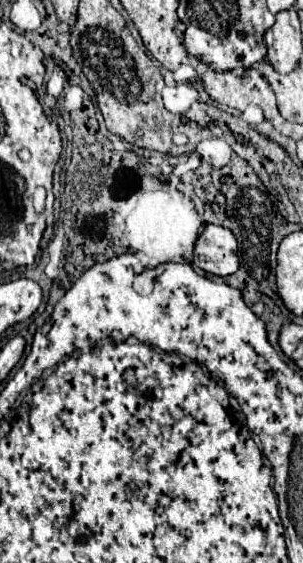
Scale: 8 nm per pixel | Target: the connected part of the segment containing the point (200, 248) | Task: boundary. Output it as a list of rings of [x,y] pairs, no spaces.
[[[208,224],[194,244],[194,264],[208,274],[230,276],[238,270],[238,244],[230,230]]]

